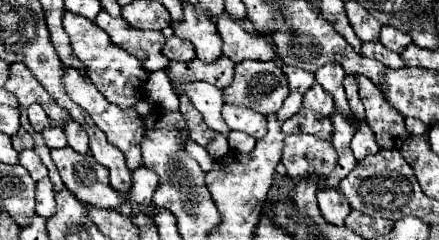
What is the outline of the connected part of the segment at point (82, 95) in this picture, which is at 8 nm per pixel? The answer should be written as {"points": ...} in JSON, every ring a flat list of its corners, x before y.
{"points":[[64,65,64,77,62,77,62,83,66,87,66,93,68,97,80,105,82,109,86,109,90,113,90,117,94,119,94,123,100,127,100,131,106,133,108,141,118,147,126,161,128,161,128,167,130,169,138,169,142,167,142,155,140,155,140,143,142,143,142,137,144,137,144,123,142,123,142,117,136,113,136,109,120,109,120,107,114,107,112,103,108,103,104,99,104,95,94,87,94,83,84,77,76,67,66,67]]}

